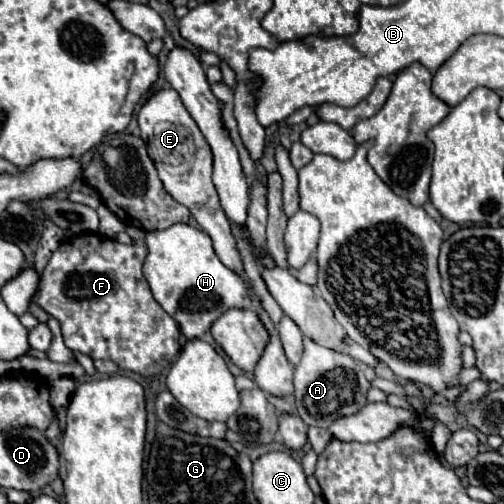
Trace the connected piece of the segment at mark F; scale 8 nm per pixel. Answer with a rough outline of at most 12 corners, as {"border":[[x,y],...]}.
{"border":[[61,242],[37,300],[67,348],[159,374],[179,324],[145,244]]}

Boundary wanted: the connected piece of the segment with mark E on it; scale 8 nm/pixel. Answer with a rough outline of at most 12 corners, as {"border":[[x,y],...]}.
{"border":[[173,88],[141,106],[165,190],[243,274],[211,148]]}

